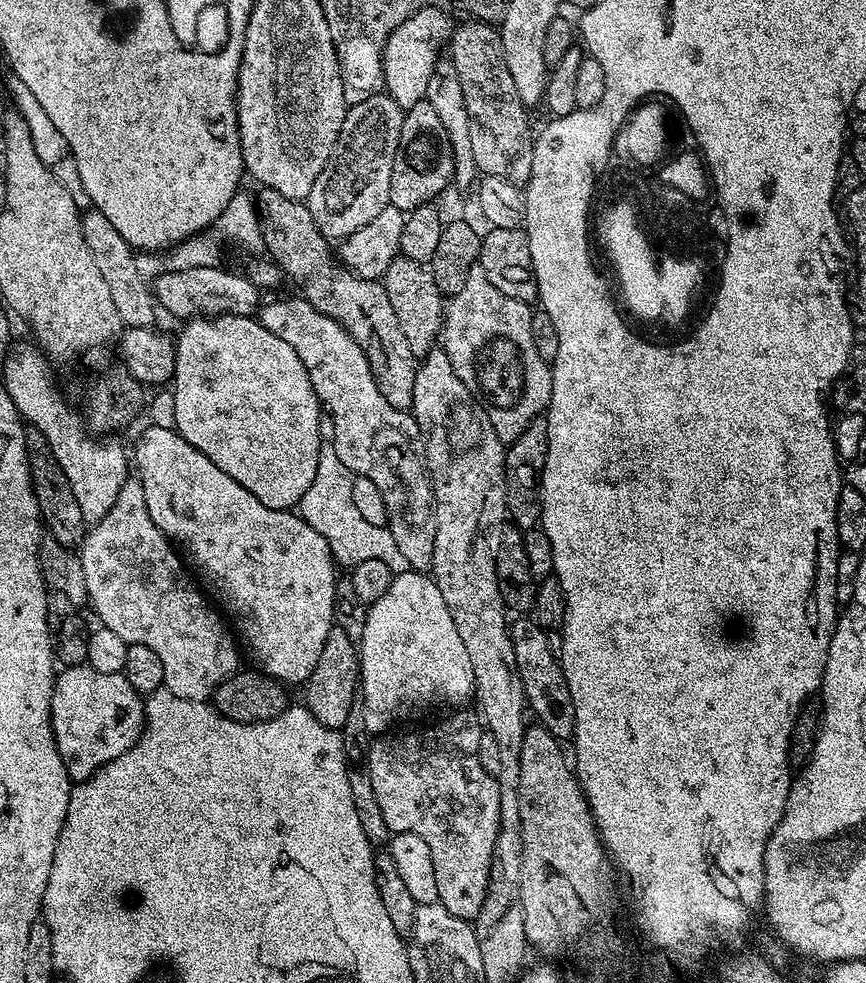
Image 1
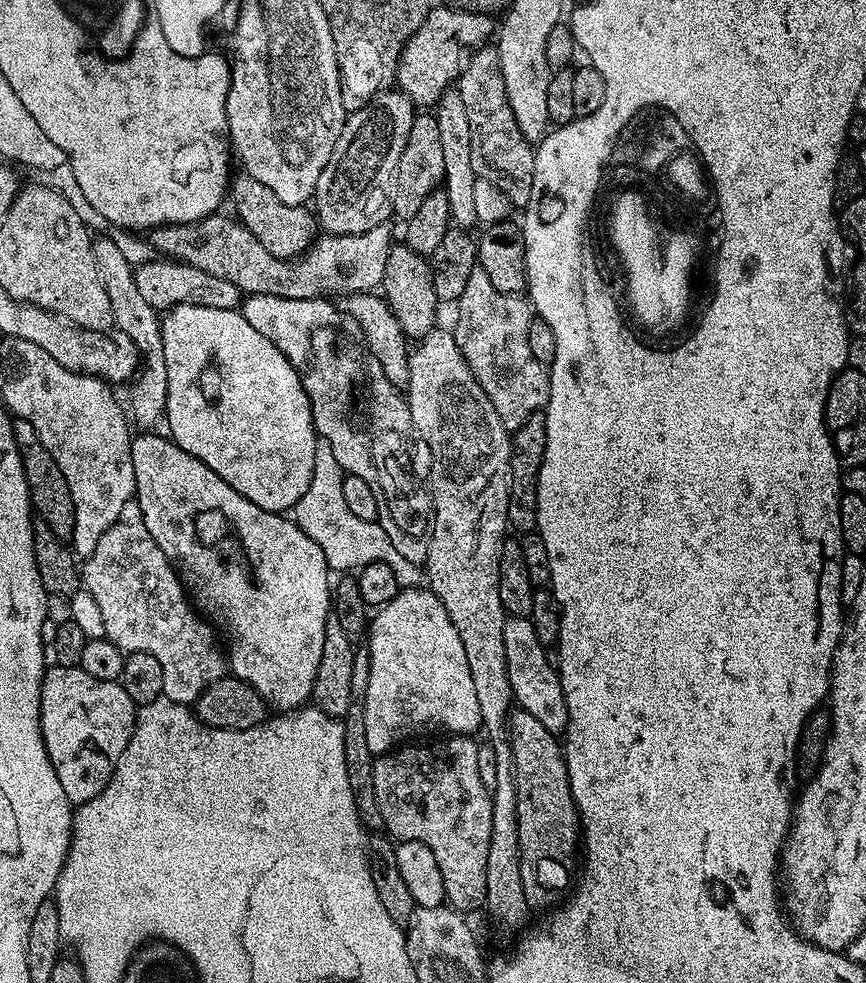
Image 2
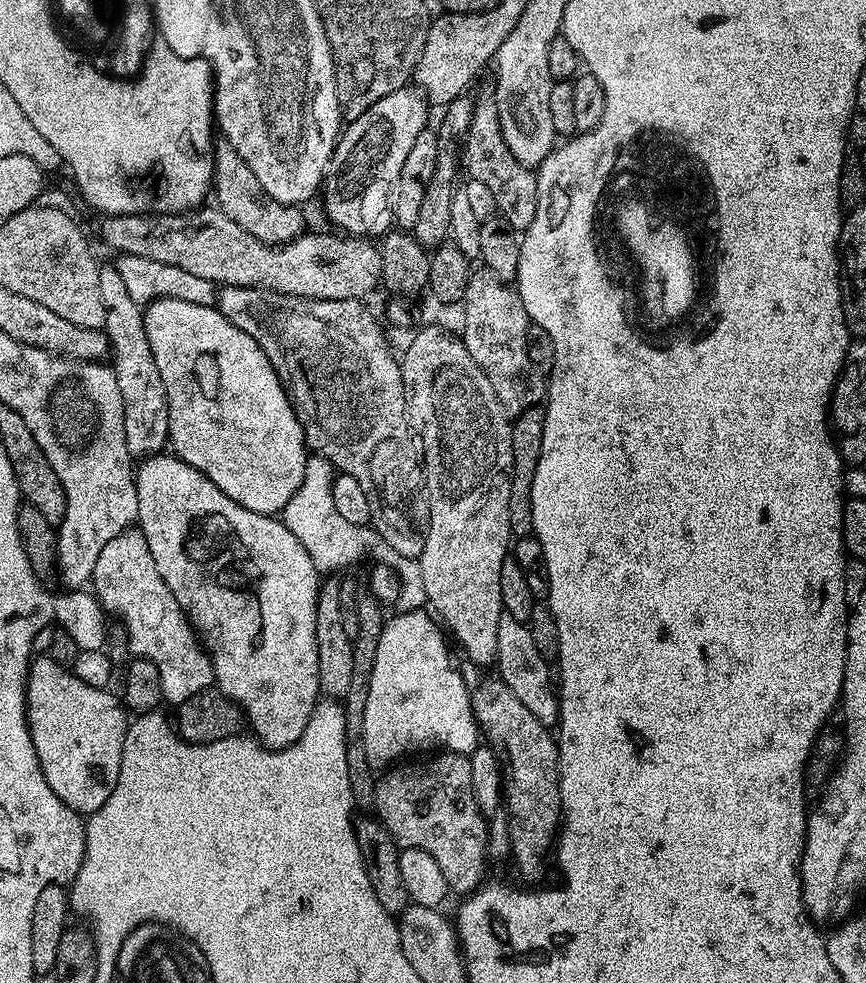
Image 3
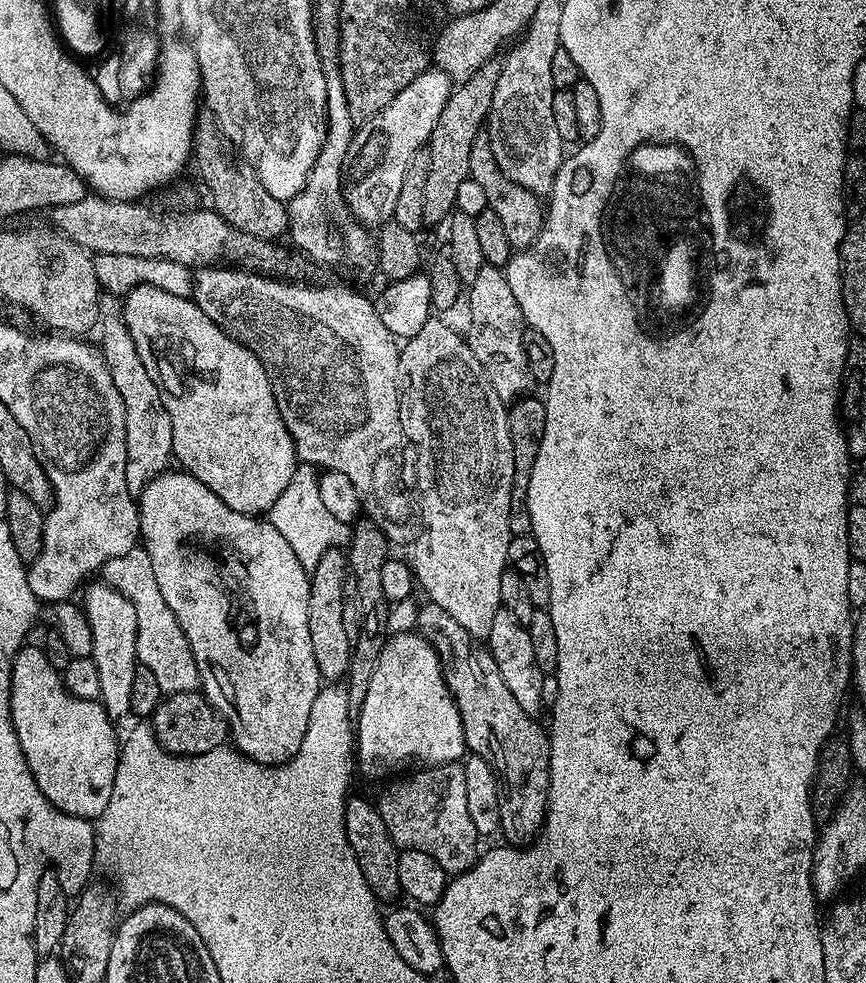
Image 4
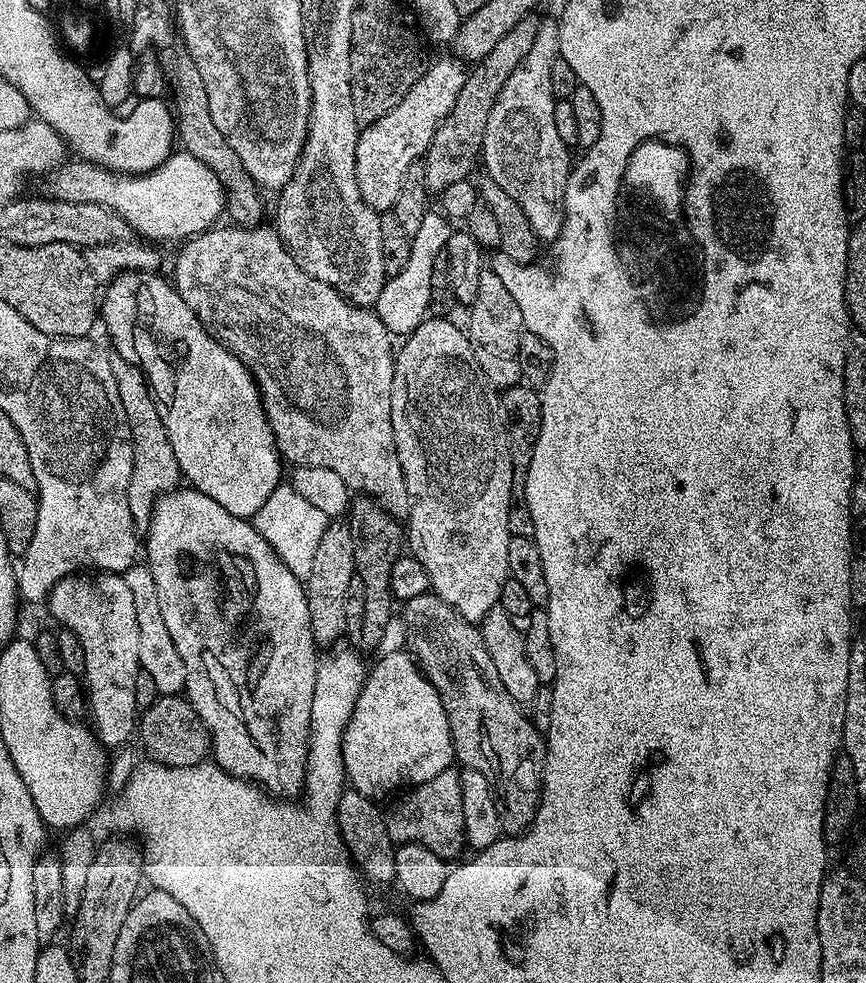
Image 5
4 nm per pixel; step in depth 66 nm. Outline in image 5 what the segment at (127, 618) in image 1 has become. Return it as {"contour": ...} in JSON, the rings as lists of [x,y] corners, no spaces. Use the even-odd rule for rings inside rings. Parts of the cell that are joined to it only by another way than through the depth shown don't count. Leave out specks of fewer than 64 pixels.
{"contour":[[[137,562],[122,573],[130,595],[134,598],[134,610],[138,614],[138,658],[140,667],[158,686],[161,696],[174,696],[184,692],[186,666],[178,655],[178,646],[170,638],[170,630],[162,619],[162,606],[158,604],[158,589],[154,587],[154,574],[143,563]]]}

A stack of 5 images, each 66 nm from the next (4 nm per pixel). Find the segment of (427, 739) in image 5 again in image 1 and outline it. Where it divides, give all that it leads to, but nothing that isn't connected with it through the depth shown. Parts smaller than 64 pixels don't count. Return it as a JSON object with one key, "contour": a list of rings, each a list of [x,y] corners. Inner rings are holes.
{"contour":[[[411,570],[397,571],[390,582],[390,590],[378,598],[378,602],[367,605],[368,617],[366,618],[366,630],[362,630],[362,638],[358,641],[358,651],[360,653],[360,686],[359,695],[362,697],[362,715],[366,722],[366,730],[370,734],[384,734],[389,731],[388,728],[395,722],[399,716],[407,714],[411,708],[428,708],[431,704],[464,704],[467,700],[473,699],[476,690],[476,679],[474,678],[474,669],[470,667],[470,658],[466,651],[466,645],[462,643],[462,637],[454,627],[454,618],[450,618],[450,609],[446,607],[446,602],[442,598],[442,590],[438,590],[436,581],[431,575],[423,572],[414,572]]]}

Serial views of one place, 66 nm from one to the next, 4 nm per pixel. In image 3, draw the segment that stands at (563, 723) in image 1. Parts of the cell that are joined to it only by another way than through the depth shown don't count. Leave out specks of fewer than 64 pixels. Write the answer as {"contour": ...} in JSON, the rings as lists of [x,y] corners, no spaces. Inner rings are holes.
{"contour":[[[507,614],[501,616],[494,668],[500,671],[497,672],[499,679],[511,690],[514,698],[518,698],[518,702],[522,702],[522,706],[526,706],[526,710],[530,710],[530,714],[542,722],[542,726],[552,730],[560,723],[560,698],[554,687],[553,673],[552,676],[548,673],[548,664],[549,661],[540,653],[538,646],[534,646],[532,629],[527,623]]]}

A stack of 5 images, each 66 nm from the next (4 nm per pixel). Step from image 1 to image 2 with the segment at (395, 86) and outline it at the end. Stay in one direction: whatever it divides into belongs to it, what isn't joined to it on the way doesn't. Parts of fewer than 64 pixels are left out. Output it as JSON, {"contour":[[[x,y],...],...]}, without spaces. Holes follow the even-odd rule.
{"contour":[[[433,7],[418,30],[406,42],[400,55],[395,83],[413,105],[428,110],[440,103],[441,96],[457,83],[466,60],[466,53],[485,47],[494,36],[494,20],[477,12],[463,12],[461,8]],[[493,24],[493,28],[492,28]],[[468,48],[468,49],[467,49]],[[465,51],[465,52],[464,52]],[[429,107],[429,108],[428,108]]]}

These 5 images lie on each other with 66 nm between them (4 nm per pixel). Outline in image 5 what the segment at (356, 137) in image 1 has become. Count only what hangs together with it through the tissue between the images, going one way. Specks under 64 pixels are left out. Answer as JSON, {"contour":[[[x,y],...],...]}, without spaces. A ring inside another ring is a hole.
{"contour":[[[451,59],[440,60],[437,64],[429,63],[406,98],[402,98],[402,102],[398,102],[398,106],[394,106],[390,114],[367,125],[360,133],[356,151],[358,190],[375,212],[384,214],[395,209],[405,174],[427,152],[438,126],[446,118],[446,114],[454,110],[454,102],[458,102],[466,68],[463,68],[465,65],[459,59]]]}

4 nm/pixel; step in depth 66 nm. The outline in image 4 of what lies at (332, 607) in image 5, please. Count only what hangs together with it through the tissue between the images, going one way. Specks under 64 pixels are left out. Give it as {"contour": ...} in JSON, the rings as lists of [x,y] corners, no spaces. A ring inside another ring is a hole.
{"contour":[[[339,547],[322,554],[318,566],[310,569],[310,602],[306,606],[306,618],[310,622],[310,643],[314,646],[314,662],[318,662],[320,678],[324,682],[343,681],[354,660],[350,638],[346,638],[346,622],[342,622],[344,591],[349,579],[348,558]]]}

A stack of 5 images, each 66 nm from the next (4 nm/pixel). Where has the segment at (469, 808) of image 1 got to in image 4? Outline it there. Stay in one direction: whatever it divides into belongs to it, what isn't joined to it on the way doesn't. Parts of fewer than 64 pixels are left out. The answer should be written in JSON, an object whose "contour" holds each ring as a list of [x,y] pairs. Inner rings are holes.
{"contour":[[[463,763],[421,767],[413,776],[390,785],[381,794],[380,800],[378,799],[378,807],[382,814],[382,822],[386,822],[390,838],[397,848],[422,850],[422,854],[430,854],[430,858],[434,858],[434,862],[438,862],[438,866],[442,866],[442,870],[447,872],[449,877],[461,876],[476,865],[478,837],[474,830],[474,822],[470,822],[470,810],[466,807],[466,774]]]}

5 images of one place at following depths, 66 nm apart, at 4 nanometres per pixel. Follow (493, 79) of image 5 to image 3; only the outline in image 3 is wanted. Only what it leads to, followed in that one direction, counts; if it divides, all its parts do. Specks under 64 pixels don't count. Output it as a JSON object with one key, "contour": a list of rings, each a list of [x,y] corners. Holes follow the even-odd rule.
{"contour":[[[465,94],[451,100],[443,109],[441,128],[438,128],[440,145],[438,146],[438,162],[434,166],[434,175],[426,182],[426,194],[422,198],[422,206],[418,210],[418,222],[410,230],[412,235],[424,248],[432,250],[449,239],[450,202],[452,193],[457,191],[456,171],[461,171],[462,164],[458,159],[458,138],[468,135],[468,127],[472,121],[473,97]],[[457,136],[457,140],[456,140]]]}

